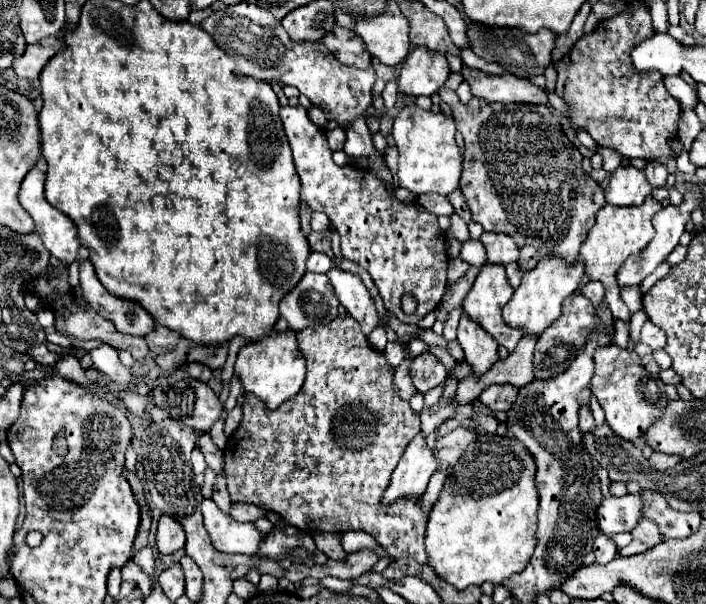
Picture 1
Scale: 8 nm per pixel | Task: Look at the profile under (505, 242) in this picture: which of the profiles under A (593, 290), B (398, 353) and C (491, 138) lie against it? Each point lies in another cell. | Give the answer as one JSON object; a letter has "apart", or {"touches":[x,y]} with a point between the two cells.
{"A":"apart","B":"apart","C":{"touches":[511,237]}}

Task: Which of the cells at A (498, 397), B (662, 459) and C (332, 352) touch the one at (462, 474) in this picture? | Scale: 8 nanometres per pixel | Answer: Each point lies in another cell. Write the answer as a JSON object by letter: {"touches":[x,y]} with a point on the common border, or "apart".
{"A":"apart","B":"apart","C":{"touches":[424,538]}}

